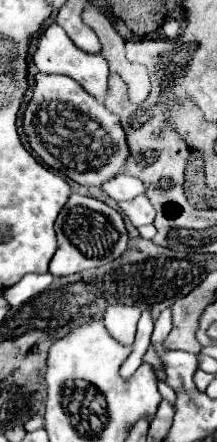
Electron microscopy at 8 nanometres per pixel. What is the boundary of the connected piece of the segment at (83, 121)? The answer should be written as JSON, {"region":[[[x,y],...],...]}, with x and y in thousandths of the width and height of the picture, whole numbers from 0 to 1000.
{"region":[[[171,165],[161,206],[106,265],[106,296],[189,364],[364,419],[465,423],[521,405],[594,355],[558,274],[475,233],[419,219],[355,183],[300,170]]]}

